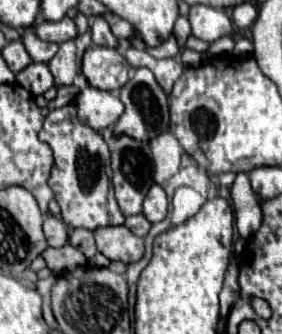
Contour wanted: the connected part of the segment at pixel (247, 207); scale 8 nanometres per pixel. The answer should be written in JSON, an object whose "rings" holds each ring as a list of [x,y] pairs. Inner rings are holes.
{"rings":[[[240,173],[236,177],[230,193],[232,193],[232,201],[234,201],[238,233],[242,239],[248,239],[258,231],[258,227],[262,223],[262,211],[258,205],[258,197],[250,189],[248,177],[244,173]]]}

